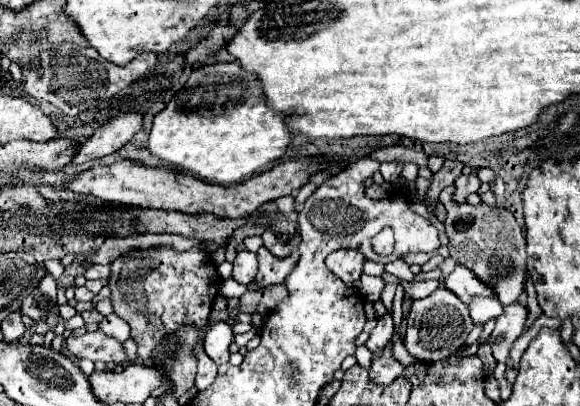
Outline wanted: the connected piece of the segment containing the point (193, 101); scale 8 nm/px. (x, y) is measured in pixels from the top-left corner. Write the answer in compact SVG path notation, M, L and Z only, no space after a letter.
M215 62L193 70L185 88L177 92L167 108L153 118L149 134L149 150L155 156L167 160L177 170L223 186L237 184L257 174L263 166L281 158L289 144L291 132L285 128L285 116L281 116L281 112L273 112L273 108L265 104L265 92L261 92L257 76L253 76L253 72L245 72L237 62Z

